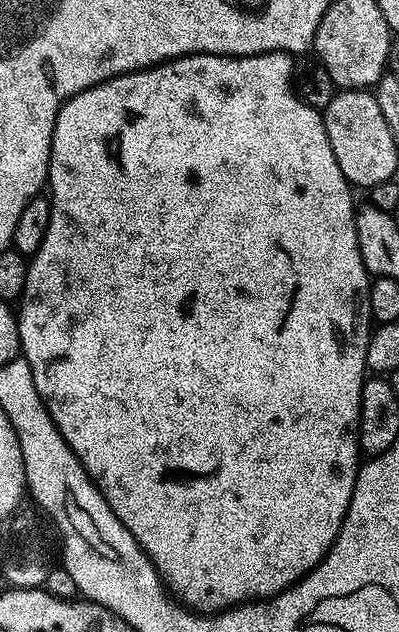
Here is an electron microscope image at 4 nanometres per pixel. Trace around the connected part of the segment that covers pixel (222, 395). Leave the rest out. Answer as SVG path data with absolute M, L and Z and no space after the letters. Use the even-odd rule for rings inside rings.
M269 51L259 55L181 55L179 59L167 59L154 67L143 71L129 71L126 75L117 75L94 87L76 93L67 103L62 104L56 117L50 146L50 174L48 176L48 198L50 201L50 220L48 233L40 241L40 249L29 260L26 269L26 284L20 300L22 312L17 312L18 342L21 358L28 361L32 369L32 381L36 381L36 393L44 401L58 432L68 441L72 453L84 465L84 469L94 480L94 484L108 501L112 513L132 533L147 557L154 562L154 568L162 576L167 588L178 596L185 606L199 613L217 613L225 608L244 603L268 599L279 595L286 587L297 583L312 570L330 551L340 533L340 525L348 513L356 477L360 466L360 448L358 446L358 418L362 400L362 384L368 378L366 358L368 341L372 330L368 293L372 278L360 257L360 245L356 237L356 202L352 185L340 173L336 165L336 153L328 145L328 133L324 129L322 111L317 107L304 105L294 93L292 76L295 60L284 51Z

